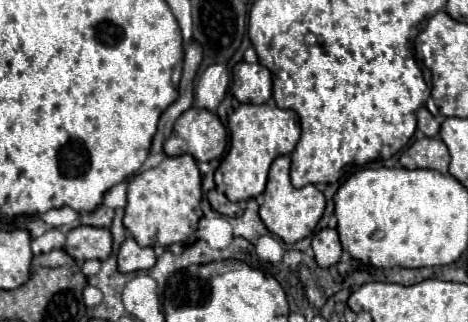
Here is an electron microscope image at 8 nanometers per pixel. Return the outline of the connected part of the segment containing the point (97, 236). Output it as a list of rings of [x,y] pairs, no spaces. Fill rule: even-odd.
[[[77,226],[67,232],[65,252],[83,264],[85,260],[105,260],[111,254],[111,232],[109,228]]]

